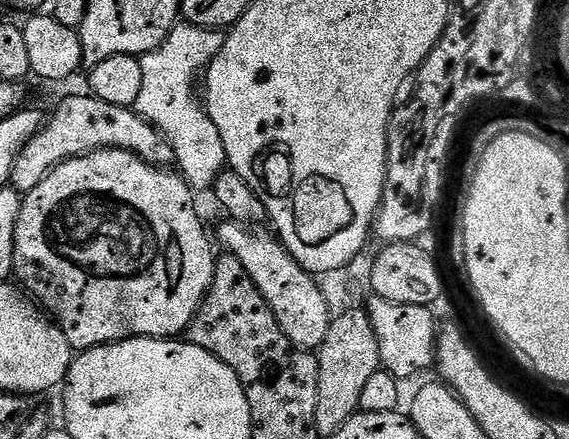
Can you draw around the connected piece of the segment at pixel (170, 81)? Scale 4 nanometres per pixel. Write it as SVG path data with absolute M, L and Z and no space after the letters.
M180 21L160 47L147 55L138 56L141 65L141 93L137 96L134 110L160 131L169 145L173 145L178 174L199 193L206 187L207 190L214 188L215 176L227 167L227 154L221 133L217 133L217 125L213 125L197 90L207 67L213 57L221 53L221 45L225 45L226 40L222 30Z

